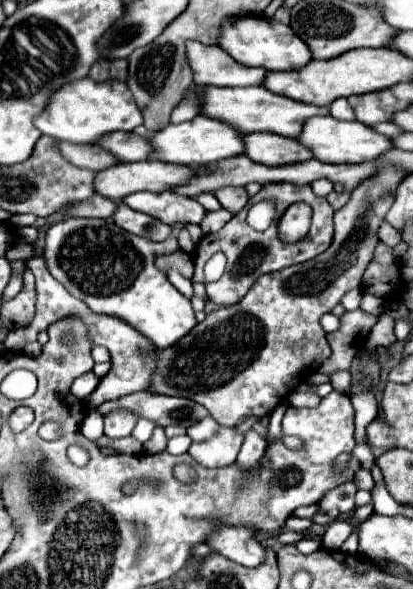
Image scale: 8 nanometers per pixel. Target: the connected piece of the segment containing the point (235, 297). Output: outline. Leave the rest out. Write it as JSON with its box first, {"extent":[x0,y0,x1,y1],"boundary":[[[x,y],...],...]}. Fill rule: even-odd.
{"extent":[191,183,333,305],"boundary":[[[271,183],[271,185],[263,185],[263,189],[253,195],[249,199],[249,203],[237,213],[233,215],[233,219],[217,233],[209,233],[199,241],[199,247],[193,255],[195,261],[195,273],[191,277],[193,283],[205,283],[203,277],[203,265],[207,263],[207,259],[211,255],[215,255],[217,251],[223,251],[227,255],[227,269],[223,273],[223,277],[215,283],[207,283],[207,297],[217,303],[217,305],[235,305],[237,301],[241,301],[245,297],[245,293],[249,291],[249,287],[263,275],[263,273],[273,273],[279,269],[285,269],[293,263],[305,263],[313,257],[317,257],[319,253],[327,251],[329,245],[333,241],[333,207],[327,203],[325,197],[317,197],[311,191],[311,185],[295,185],[295,183]],[[263,199],[275,199],[277,201],[277,213],[285,213],[285,209],[295,203],[295,201],[305,201],[313,207],[313,225],[309,229],[309,235],[297,243],[285,243],[279,239],[277,235],[277,221],[267,229],[267,231],[255,231],[247,225],[245,217],[247,217],[247,209]],[[233,239],[237,239],[237,243],[233,243]]]}

